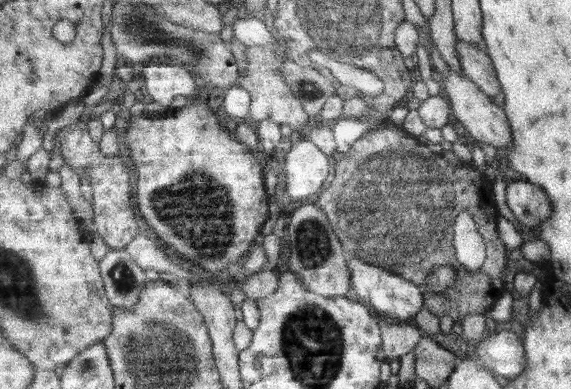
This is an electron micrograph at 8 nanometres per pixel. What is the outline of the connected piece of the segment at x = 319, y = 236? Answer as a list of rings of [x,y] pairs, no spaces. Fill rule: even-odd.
[[[302,205],[302,207],[297,207],[291,214],[291,220],[286,230],[286,237],[290,243],[289,269],[300,277],[300,280],[306,285],[308,291],[327,297],[348,297],[348,291],[353,289],[350,268],[346,265],[343,243],[338,241],[333,227],[330,227],[330,221],[328,221],[326,213],[320,207],[316,207],[316,205]]]

